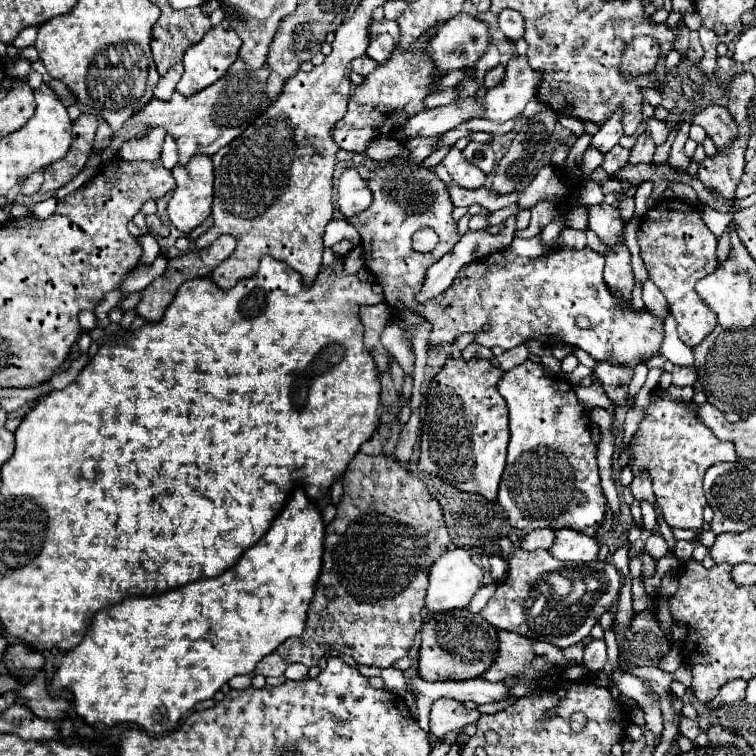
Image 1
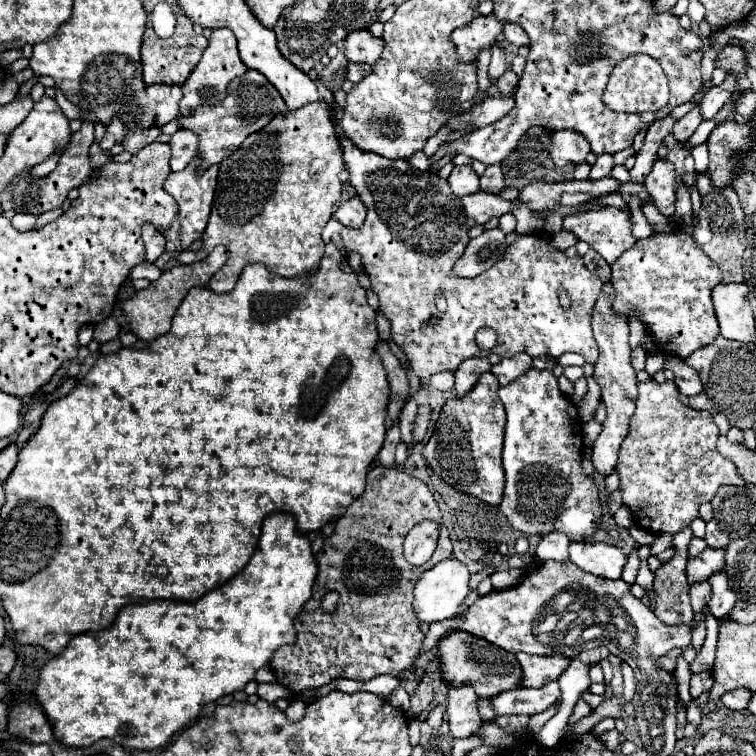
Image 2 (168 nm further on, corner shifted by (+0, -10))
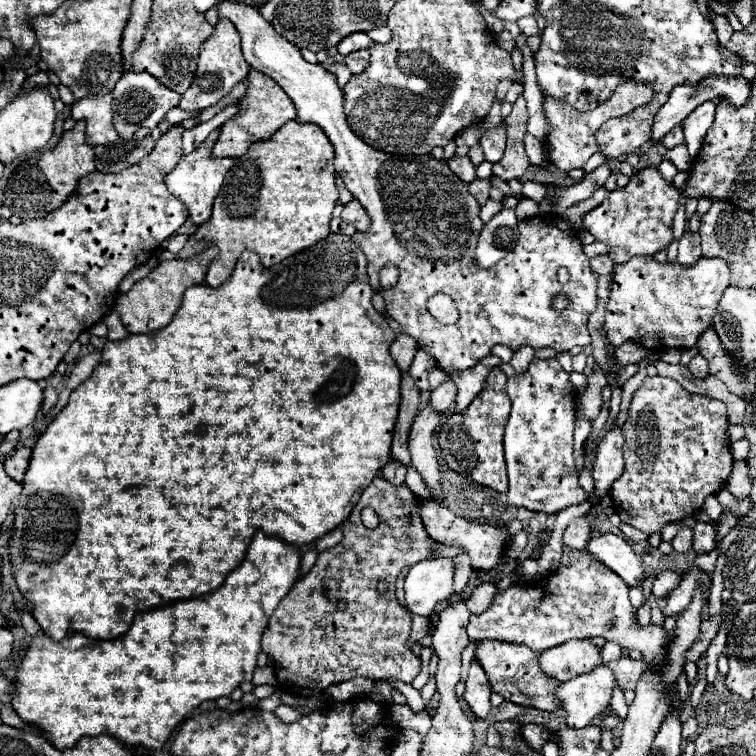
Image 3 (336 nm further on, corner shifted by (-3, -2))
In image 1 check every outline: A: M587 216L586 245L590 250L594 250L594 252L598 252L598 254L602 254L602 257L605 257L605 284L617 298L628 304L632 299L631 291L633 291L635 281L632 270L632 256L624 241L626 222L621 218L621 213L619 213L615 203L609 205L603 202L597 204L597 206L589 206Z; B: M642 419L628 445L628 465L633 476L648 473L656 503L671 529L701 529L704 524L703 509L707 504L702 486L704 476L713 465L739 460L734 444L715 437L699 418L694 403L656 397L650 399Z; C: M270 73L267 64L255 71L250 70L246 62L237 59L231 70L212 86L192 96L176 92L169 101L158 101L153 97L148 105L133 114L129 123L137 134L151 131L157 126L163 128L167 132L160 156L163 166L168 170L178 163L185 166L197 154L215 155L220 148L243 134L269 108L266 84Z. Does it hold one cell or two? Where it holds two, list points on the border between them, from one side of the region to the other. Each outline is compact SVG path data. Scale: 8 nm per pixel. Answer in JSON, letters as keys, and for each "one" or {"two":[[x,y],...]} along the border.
{"A":{"two":[[587,229],[590,229],[607,245],[611,246],[619,241],[623,241]]},"B":"one","C":{"two":[[167,133],[170,133],[175,139],[178,162]]}}

